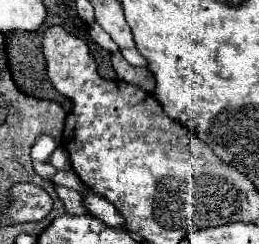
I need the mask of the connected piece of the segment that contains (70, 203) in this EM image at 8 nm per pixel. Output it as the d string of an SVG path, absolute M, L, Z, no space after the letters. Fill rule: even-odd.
M56 186L56 192L58 192L60 200L64 202L68 214L74 214L74 216L82 216L82 214L86 214L86 208L84 208L82 194L80 194L80 192L70 190L70 188L66 188L66 186Z

